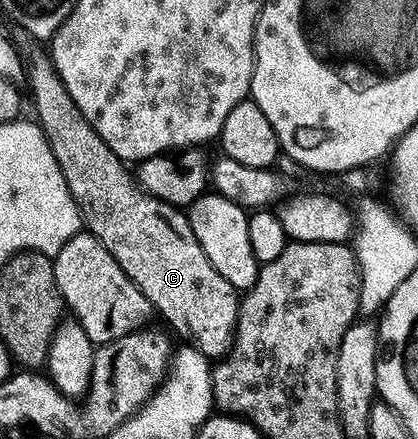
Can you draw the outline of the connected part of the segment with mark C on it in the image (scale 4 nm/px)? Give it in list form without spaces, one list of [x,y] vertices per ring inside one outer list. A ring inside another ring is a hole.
[[[36,52],[26,60],[26,85],[32,91],[32,104],[36,107],[35,119],[48,140],[50,150],[61,167],[66,186],[73,196],[75,211],[83,221],[83,227],[92,233],[106,250],[122,266],[122,270],[142,290],[142,294],[151,302],[155,315],[161,316],[173,333],[181,336],[181,341],[198,349],[203,356],[219,358],[232,347],[232,335],[236,333],[236,315],[240,309],[238,289],[230,286],[214,266],[210,266],[210,258],[206,258],[206,250],[198,246],[198,238],[194,238],[194,230],[190,226],[187,215],[177,205],[162,202],[162,198],[154,198],[146,189],[141,188],[137,177],[128,173],[129,165],[102,142],[98,130],[86,122],[82,110],[70,98],[62,78],[56,73],[51,59]]]

